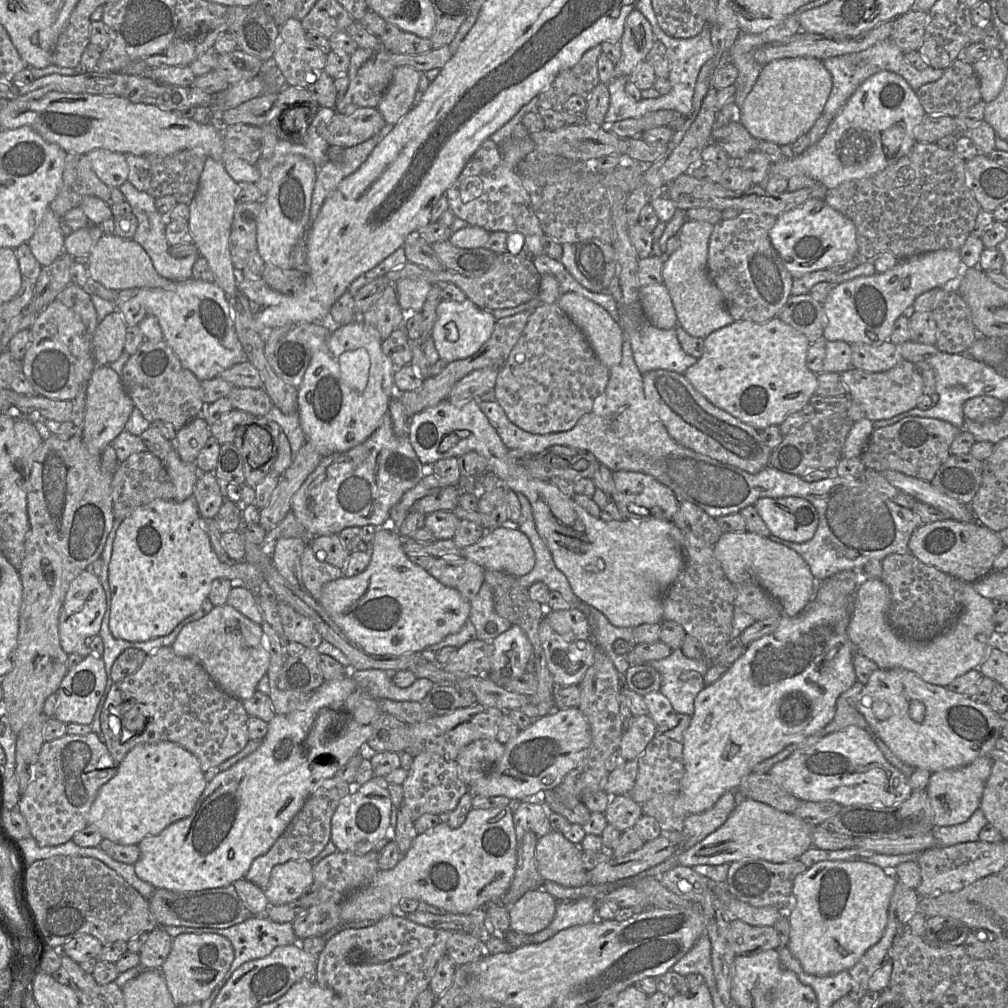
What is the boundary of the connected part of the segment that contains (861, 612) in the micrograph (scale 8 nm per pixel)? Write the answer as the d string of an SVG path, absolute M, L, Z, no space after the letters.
M862 576L860 584L853 597L853 609L847 627L847 635L854 645L856 653L875 662L880 669L903 668L914 672L923 681L947 687L955 678L978 667L987 659L991 647L994 646L995 634L993 616L998 608L998 603L978 594L971 583L963 581L963 605L955 621L943 632L933 639L925 642L914 642L899 636L889 624L887 613L891 603L891 594L888 586L880 579Z

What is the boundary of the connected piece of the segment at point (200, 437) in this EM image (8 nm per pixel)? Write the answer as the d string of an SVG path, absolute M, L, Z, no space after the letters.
M197 416L176 432L172 445L183 462L194 463L210 437L209 426Z

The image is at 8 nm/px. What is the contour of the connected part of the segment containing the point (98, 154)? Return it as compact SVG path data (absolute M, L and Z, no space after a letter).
M95 149L87 154L97 177L110 187L119 188L128 179L126 155L107 149Z

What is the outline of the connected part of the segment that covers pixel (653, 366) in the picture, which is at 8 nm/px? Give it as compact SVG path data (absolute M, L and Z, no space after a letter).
M645 322L639 331L627 334L641 374L652 370L668 370L685 375L686 370L697 362L697 358L682 349L676 328L662 330Z

